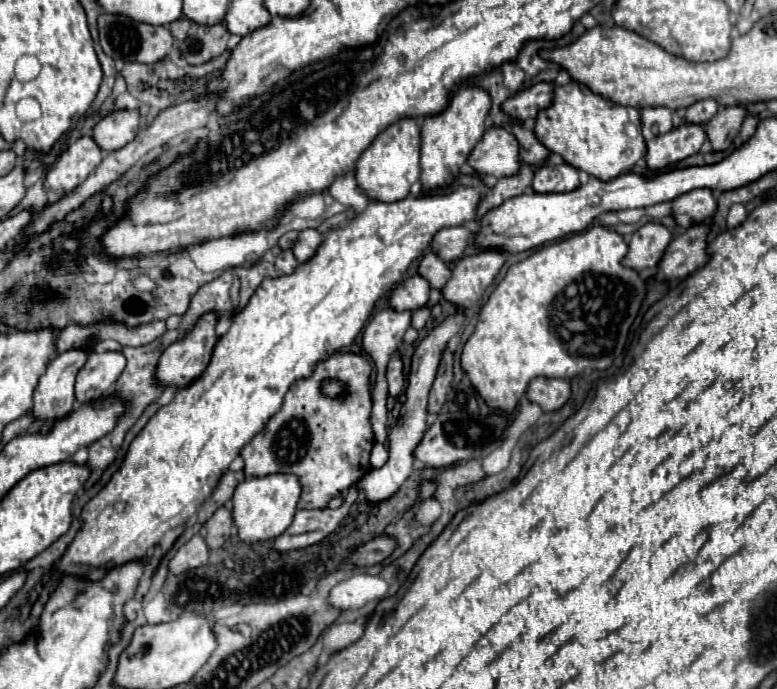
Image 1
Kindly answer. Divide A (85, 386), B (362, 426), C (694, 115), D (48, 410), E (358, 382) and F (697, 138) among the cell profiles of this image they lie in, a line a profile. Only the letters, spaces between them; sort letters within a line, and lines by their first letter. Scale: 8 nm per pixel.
A
B E
C
D
F

